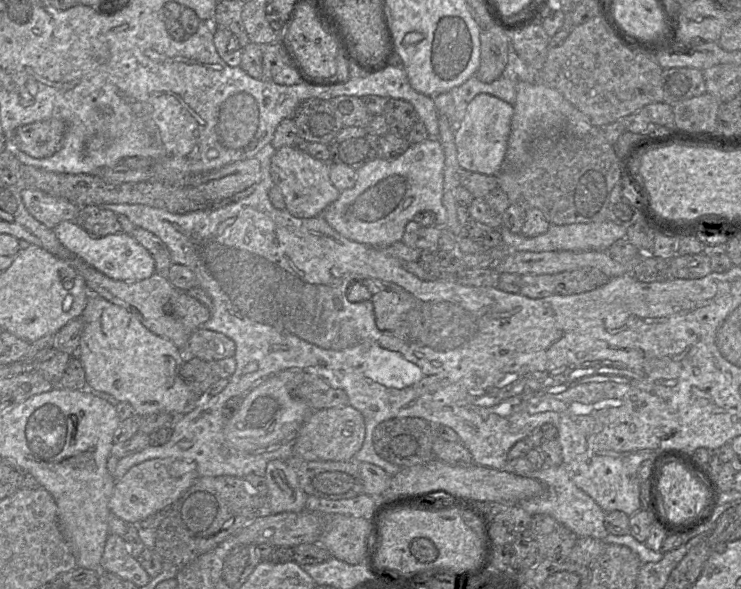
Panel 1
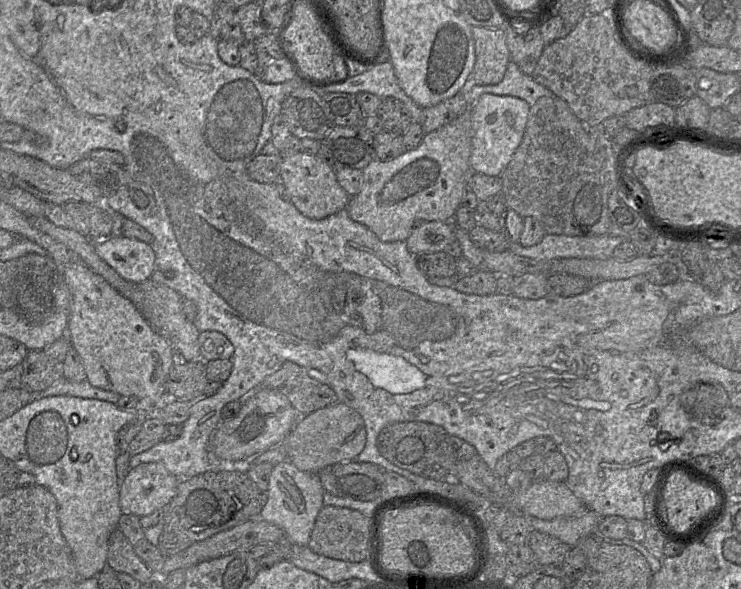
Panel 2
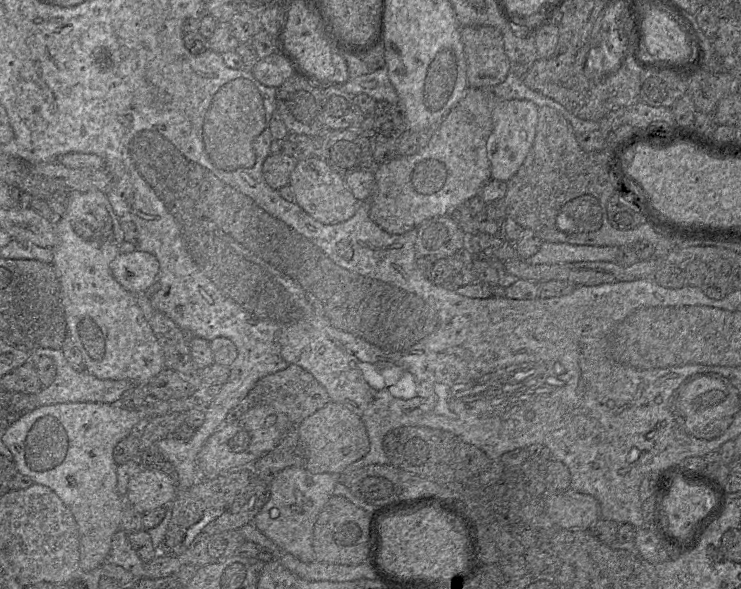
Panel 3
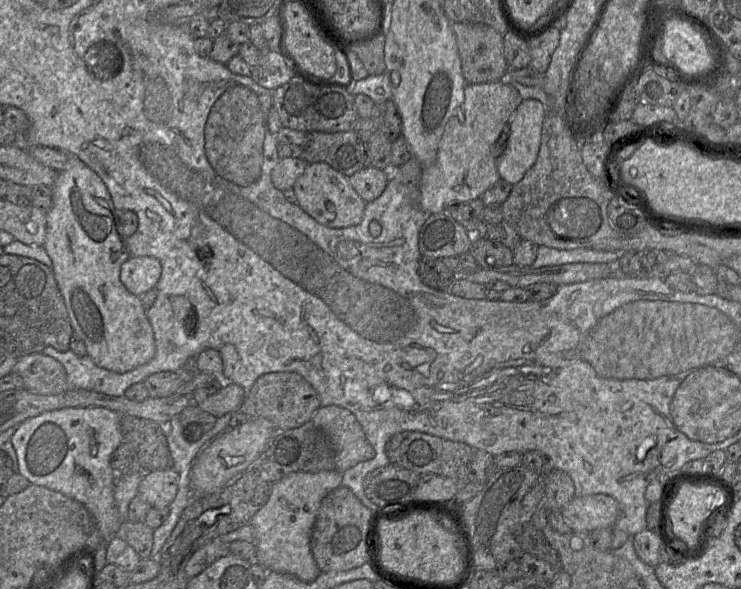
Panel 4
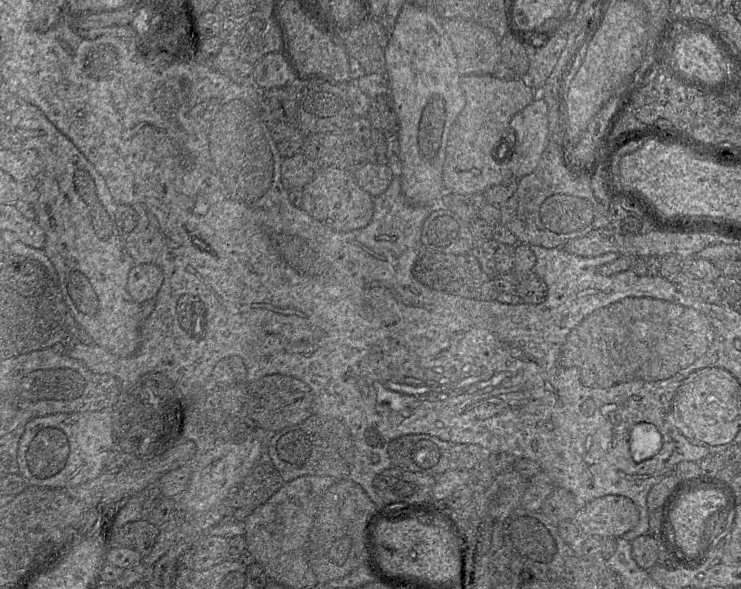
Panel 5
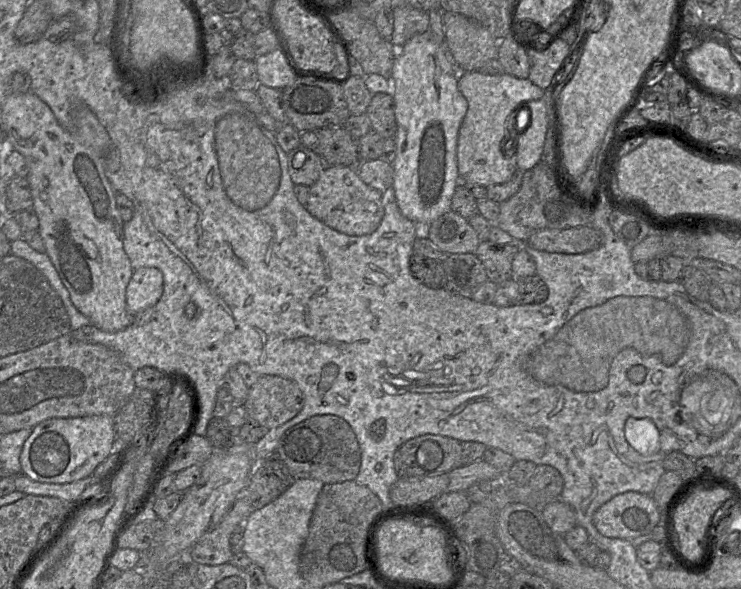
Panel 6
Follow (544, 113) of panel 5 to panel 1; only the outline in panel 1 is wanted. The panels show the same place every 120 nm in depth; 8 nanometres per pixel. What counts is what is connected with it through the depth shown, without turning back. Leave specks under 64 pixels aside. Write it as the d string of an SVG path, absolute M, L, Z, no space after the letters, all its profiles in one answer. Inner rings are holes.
M486 93L470 101L462 121L455 126L457 160L461 169L489 176L497 176L503 170L513 111L512 104Z

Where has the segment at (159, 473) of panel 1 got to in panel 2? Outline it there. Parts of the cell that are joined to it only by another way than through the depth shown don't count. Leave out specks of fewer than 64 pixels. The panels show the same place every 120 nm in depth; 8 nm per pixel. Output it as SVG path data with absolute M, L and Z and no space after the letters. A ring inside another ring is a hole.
M158 462L132 468L120 485L122 513L142 517L163 509L176 495L179 481Z

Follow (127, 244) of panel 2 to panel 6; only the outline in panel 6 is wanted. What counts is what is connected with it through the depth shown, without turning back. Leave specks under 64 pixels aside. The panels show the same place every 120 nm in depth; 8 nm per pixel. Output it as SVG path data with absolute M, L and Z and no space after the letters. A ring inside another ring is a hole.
M140 267L133 271L126 288L126 305L130 314L154 307L163 294L162 272L155 267Z

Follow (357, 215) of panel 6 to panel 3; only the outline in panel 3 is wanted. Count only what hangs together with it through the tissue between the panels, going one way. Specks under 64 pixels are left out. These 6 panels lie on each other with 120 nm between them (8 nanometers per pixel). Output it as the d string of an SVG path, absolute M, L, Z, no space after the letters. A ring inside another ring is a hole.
M317 157L300 158L290 175L289 185L294 193L295 202L323 224L337 224L350 219L359 204L345 184L344 177Z

